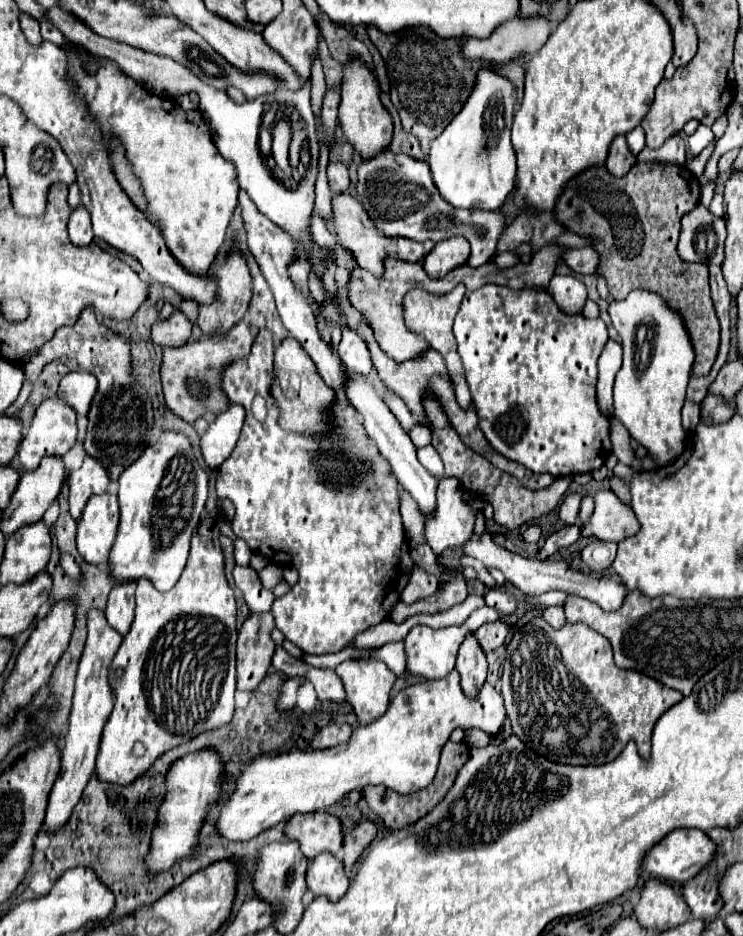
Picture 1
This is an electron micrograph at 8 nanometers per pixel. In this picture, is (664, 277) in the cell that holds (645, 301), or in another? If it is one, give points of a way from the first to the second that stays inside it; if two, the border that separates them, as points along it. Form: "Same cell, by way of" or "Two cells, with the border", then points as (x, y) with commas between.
Two cells, with the border (618, 301), (625, 300), (630, 292), (642, 289), (661, 296), (662, 300), (668, 305), (668, 308), (674, 310)

